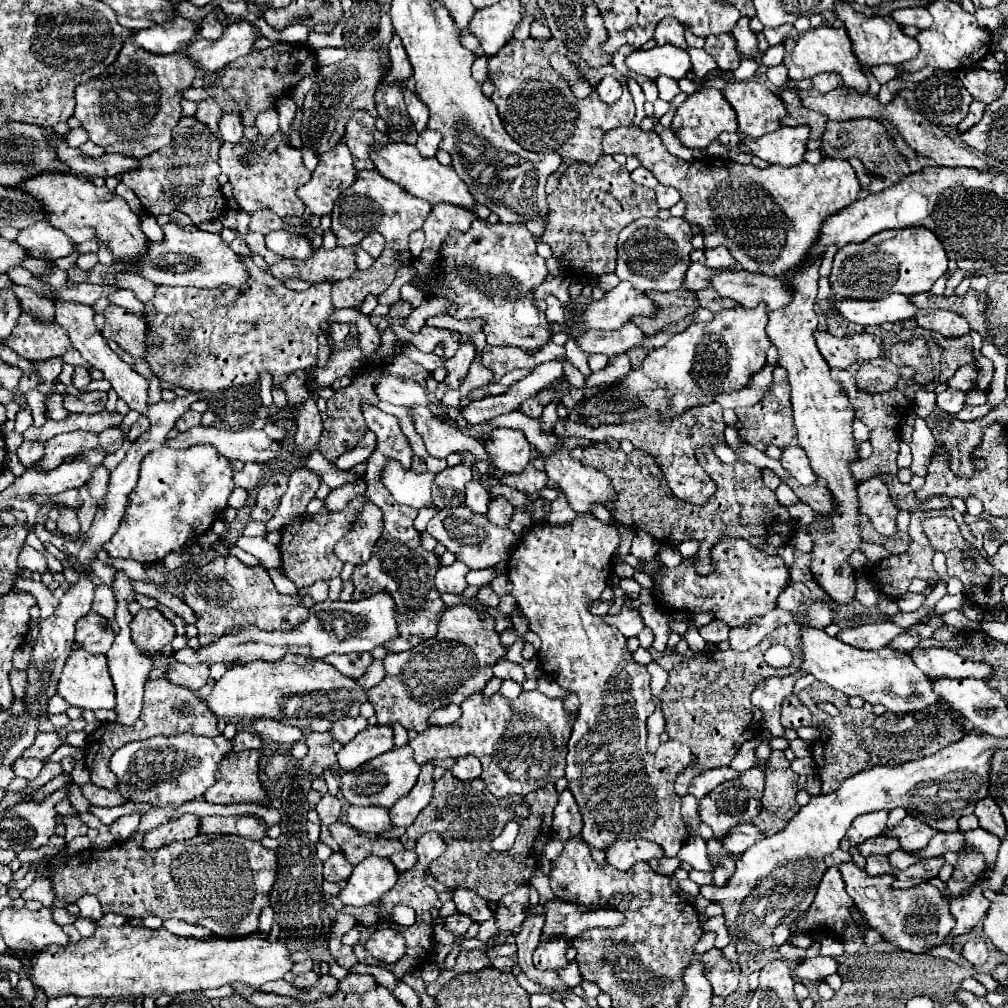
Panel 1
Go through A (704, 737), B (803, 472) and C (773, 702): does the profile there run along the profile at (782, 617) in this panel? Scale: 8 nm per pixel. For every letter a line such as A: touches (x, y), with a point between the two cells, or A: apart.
A: touches (746, 650)
B: apart
C: apart

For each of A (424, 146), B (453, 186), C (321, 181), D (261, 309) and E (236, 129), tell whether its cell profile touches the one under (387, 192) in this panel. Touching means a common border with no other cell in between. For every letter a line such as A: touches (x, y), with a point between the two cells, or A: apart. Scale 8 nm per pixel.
A: apart
B: touches (402, 187)
C: touches (343, 191)
D: touches (332, 301)
E: apart

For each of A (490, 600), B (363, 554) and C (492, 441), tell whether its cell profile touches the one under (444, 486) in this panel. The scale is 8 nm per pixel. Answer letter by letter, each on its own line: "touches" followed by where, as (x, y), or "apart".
A: apart
B: apart
C: apart

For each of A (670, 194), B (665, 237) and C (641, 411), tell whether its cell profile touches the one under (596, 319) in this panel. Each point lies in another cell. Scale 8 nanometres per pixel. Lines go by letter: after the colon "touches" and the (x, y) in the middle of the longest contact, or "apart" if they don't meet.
A: apart
B: touches (632, 285)
C: apart

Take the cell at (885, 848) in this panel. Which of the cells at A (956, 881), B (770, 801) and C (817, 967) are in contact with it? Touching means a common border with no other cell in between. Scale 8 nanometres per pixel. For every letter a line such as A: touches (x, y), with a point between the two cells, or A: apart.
A: apart
B: apart
C: apart

